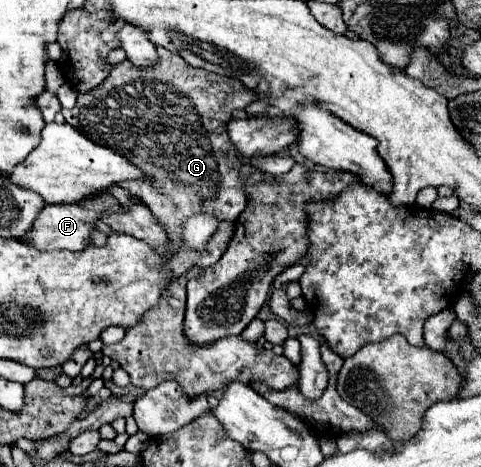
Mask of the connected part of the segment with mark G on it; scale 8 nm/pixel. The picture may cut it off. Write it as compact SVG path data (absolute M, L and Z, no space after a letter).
M160 47L158 55L160 55L160 63L154 67L142 69L142 67L132 65L128 59L122 61L120 65L112 67L110 75L106 77L106 81L100 87L96 87L90 93L78 95L76 107L62 109L62 115L82 135L96 141L98 145L118 151L122 157L126 157L130 163L134 163L136 167L140 167L146 175L150 175L154 179L154 181L146 179L140 183L130 181L130 183L122 183L122 187L132 191L134 195L138 195L146 203L146 207L150 207L154 217L166 227L168 237L174 239L176 243L180 243L182 233L184 233L184 223L186 223L186 219L190 219L190 215L212 213L218 221L236 221L238 215L246 209L244 189L238 179L242 165L254 165L256 169L260 169L264 173L282 175L296 161L290 157L282 157L282 155L270 155L270 157L266 155L260 159L242 157L236 151L236 147L232 145L226 125L230 121L232 111L246 109L256 99L256 95L252 91L248 91L246 87L242 87L242 83L238 83L238 79L220 77L206 69L190 67L188 63L184 63L184 59L178 53L172 53L172 51L166 51Z

